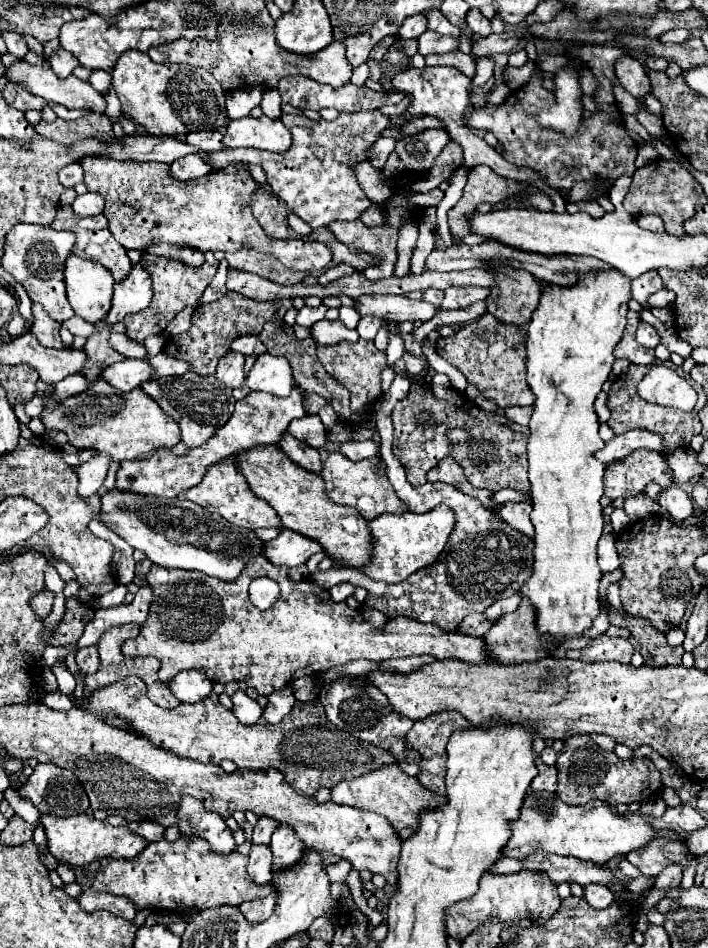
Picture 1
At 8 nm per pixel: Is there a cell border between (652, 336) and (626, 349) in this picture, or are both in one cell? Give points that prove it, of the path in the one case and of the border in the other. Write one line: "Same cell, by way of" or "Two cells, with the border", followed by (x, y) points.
Two cells, with the border (642, 321), (639, 324), (638, 330), (636, 331), (637, 342), (641, 346), (644, 346), (645, 348), (654, 349)

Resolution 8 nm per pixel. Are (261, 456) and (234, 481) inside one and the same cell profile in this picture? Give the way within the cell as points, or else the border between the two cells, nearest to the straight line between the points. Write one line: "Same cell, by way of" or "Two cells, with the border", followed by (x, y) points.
Two cells, with the border (235, 457), (239, 468), (242, 470), (245, 478), (247, 478), (251, 490), (277, 511), (277, 514), (281, 517), (283, 528)

